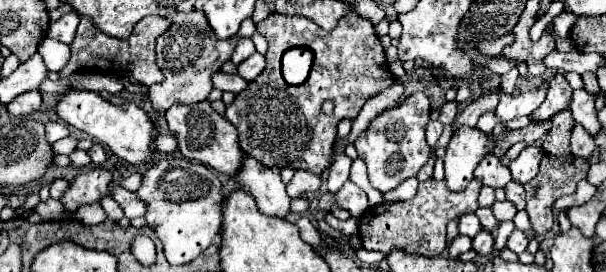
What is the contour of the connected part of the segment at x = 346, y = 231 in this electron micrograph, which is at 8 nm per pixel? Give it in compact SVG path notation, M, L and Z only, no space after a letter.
M327 213L325 215L325 221L335 229L335 231L339 231L339 233L343 233L343 235L357 235L357 227L359 227L359 221L357 219L347 219L347 221L339 221L339 219L335 219L331 213Z

